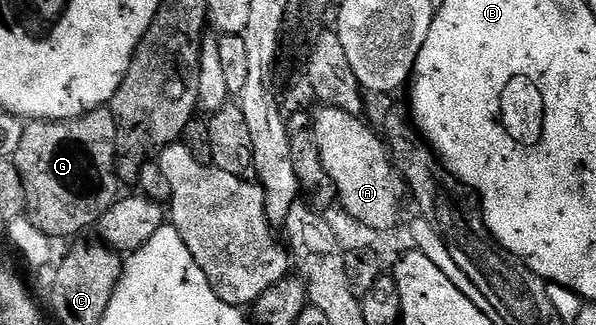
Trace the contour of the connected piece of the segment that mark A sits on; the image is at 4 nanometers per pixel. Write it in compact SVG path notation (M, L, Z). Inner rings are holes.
M319 107L319 112L313 113L314 133L316 134L316 146L320 150L320 162L324 162L325 179L335 183L338 191L337 203L341 205L348 214L365 226L373 230L388 231L400 224L398 211L402 208L402 192L404 196L404 181L394 166L394 161L387 149L384 147L384 140L377 131L374 132L363 121L363 117L353 116L345 113L344 110Z

